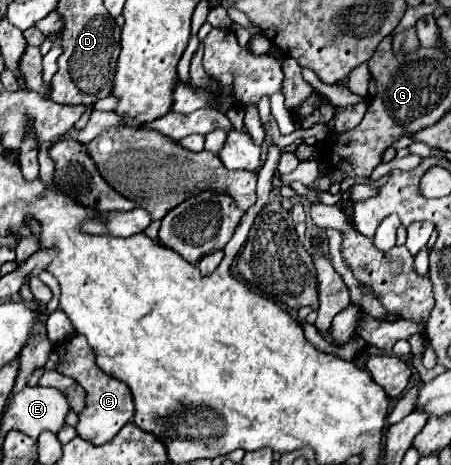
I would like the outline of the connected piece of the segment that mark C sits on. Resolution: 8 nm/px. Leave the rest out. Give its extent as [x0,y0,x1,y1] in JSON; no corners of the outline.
[54,334,134,446]

